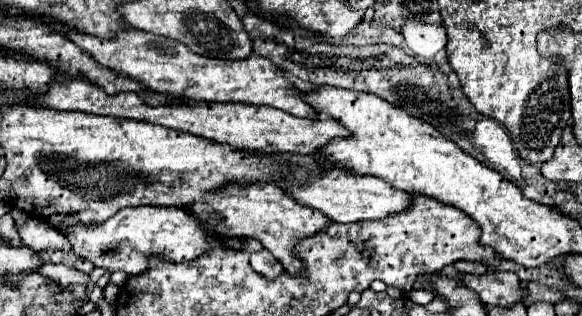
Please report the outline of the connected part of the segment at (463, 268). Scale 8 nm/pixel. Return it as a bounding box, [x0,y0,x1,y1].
[454,260,486,274]

